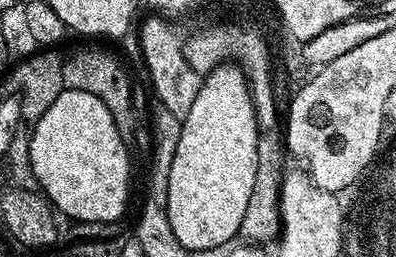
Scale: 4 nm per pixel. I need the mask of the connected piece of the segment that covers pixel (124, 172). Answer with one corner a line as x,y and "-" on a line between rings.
66,89
46,107
34,127
30,163
52,204
75,221
115,223
128,205
128,149
98,95

